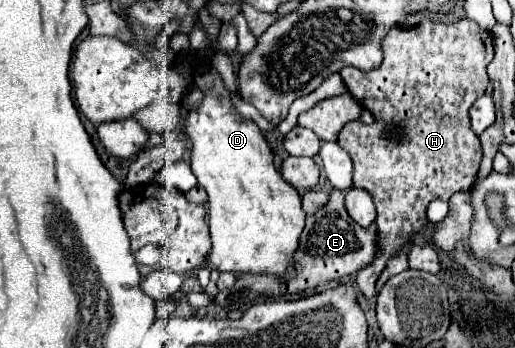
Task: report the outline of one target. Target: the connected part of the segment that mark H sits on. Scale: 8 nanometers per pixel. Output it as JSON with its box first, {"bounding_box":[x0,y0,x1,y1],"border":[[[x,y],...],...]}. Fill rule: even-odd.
{"bounding_box":[338,19,494,303],"border":[[[462,19],[454,25],[440,25],[438,21],[424,21],[412,29],[390,29],[382,39],[384,61],[378,69],[360,71],[354,67],[342,69],[340,75],[352,93],[352,97],[370,113],[376,115],[376,123],[364,125],[360,121],[344,125],[338,137],[338,145],[348,151],[354,163],[354,187],[364,189],[372,195],[376,205],[376,225],[380,231],[380,257],[362,269],[356,277],[356,283],[366,297],[368,303],[376,297],[376,281],[386,265],[386,261],[412,237],[426,227],[426,207],[434,199],[448,201],[458,191],[468,191],[476,181],[482,147],[479,137],[470,129],[468,111],[472,103],[484,95],[488,87],[486,67],[494,57],[494,45],[490,31],[482,31],[474,21]],[[386,123],[394,123],[402,127],[406,133],[400,141],[382,137],[382,129]]]}

